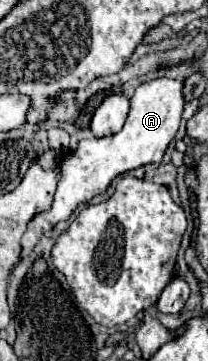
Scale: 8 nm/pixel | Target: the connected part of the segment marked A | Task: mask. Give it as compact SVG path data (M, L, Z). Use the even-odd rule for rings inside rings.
M158 78L140 84L134 96L130 98L130 112L120 132L106 138L80 140L76 150L66 152L62 156L62 160L58 162L58 184L56 184L52 206L46 212L34 214L34 218L28 222L28 228L22 236L20 258L22 260L28 258L44 232L52 230L60 220L68 220L80 204L86 204L94 196L102 194L116 176L140 168L144 164L160 162L168 144L178 132L182 110L184 110L184 100L182 100L180 80Z

